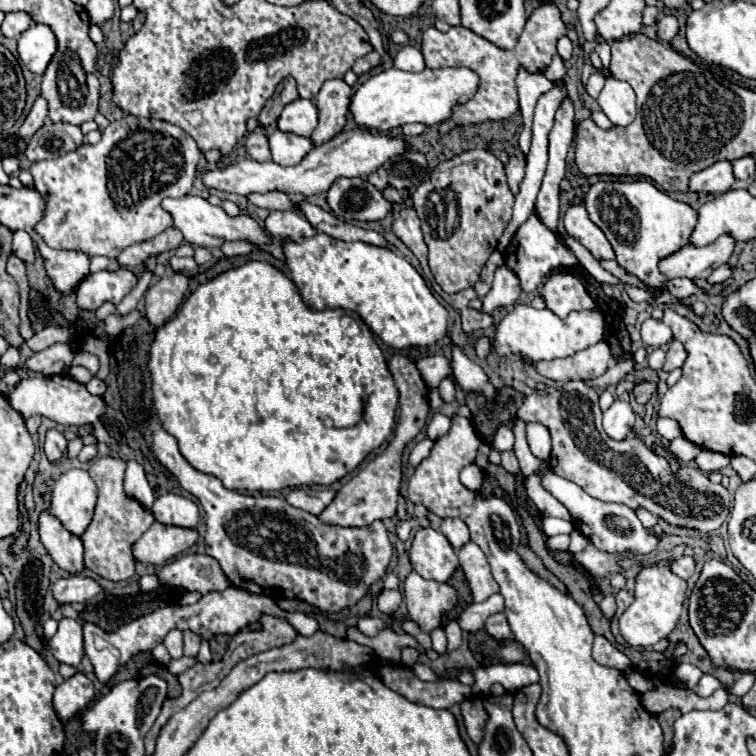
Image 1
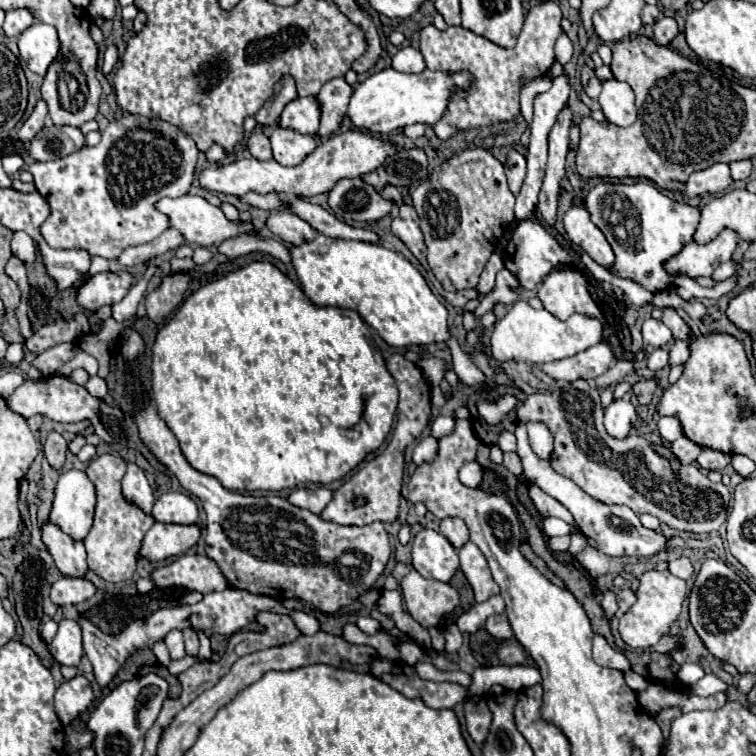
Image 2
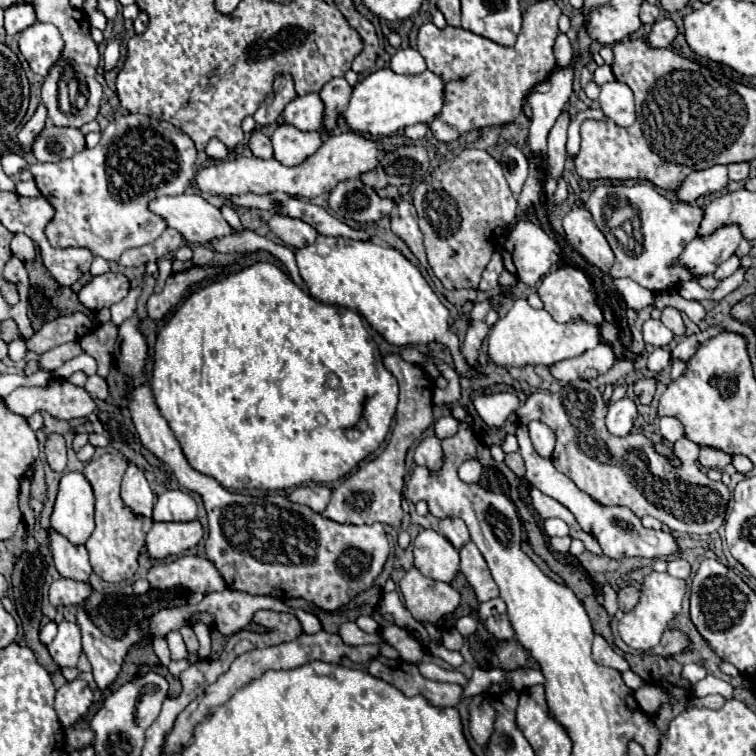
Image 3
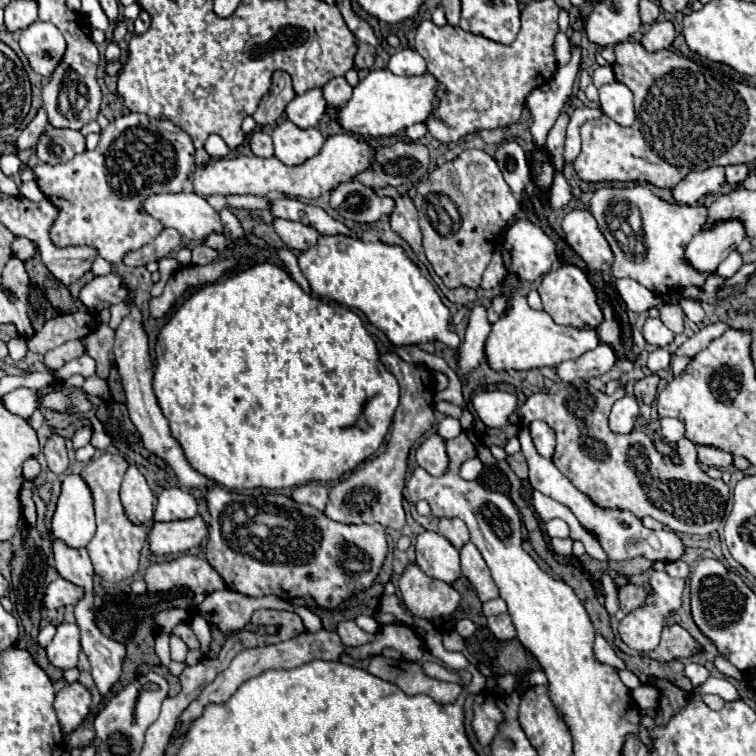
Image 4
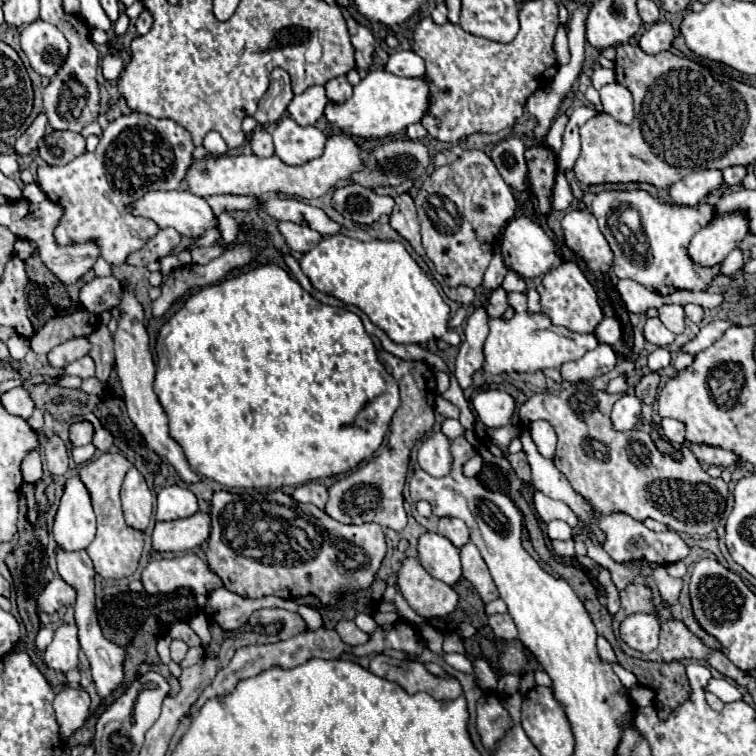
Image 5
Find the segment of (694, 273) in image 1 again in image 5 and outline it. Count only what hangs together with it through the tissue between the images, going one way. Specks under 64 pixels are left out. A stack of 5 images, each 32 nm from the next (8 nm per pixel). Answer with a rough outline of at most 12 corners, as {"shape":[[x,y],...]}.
{"shape":[[744,212],[714,218],[690,242],[700,268],[720,264],[748,234]]}

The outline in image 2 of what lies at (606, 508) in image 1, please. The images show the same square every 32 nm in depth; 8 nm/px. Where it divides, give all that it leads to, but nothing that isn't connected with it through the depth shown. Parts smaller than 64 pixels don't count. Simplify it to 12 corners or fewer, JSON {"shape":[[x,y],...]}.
{"shape":[[516,426],[524,478],[564,504],[610,556],[652,556],[666,536],[628,506],[600,504],[554,472]]}

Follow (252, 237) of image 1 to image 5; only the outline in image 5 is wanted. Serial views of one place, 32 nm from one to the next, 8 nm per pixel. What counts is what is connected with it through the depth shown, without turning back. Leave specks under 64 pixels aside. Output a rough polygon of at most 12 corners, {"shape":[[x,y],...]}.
{"shape":[[186,190],[148,192],[134,214],[196,240],[218,228],[208,202]]}

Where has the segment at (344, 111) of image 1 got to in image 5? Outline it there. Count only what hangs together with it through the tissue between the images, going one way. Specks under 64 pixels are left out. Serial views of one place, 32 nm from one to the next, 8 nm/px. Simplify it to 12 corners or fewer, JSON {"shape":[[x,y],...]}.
{"shape":[[346,76],[332,78],[326,88],[330,102],[352,96]]}

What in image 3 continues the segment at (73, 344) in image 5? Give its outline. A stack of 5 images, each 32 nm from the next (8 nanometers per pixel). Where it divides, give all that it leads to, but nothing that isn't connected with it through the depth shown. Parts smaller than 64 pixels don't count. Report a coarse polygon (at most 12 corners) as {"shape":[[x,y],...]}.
{"shape":[[78,342],[44,352],[38,364],[52,374],[82,352]]}

